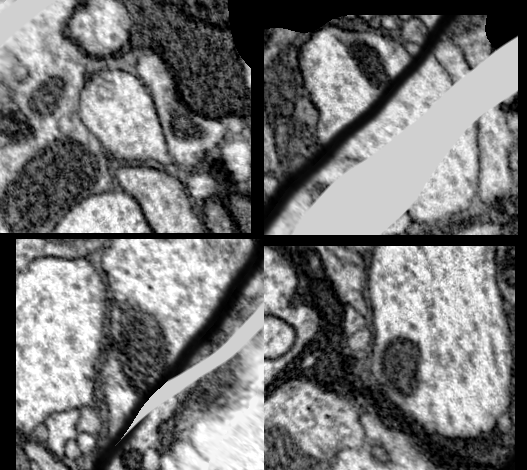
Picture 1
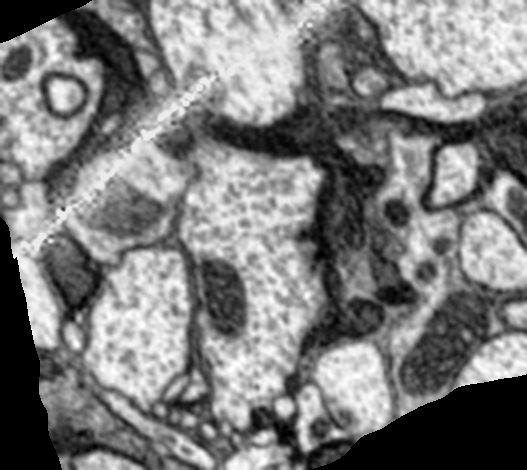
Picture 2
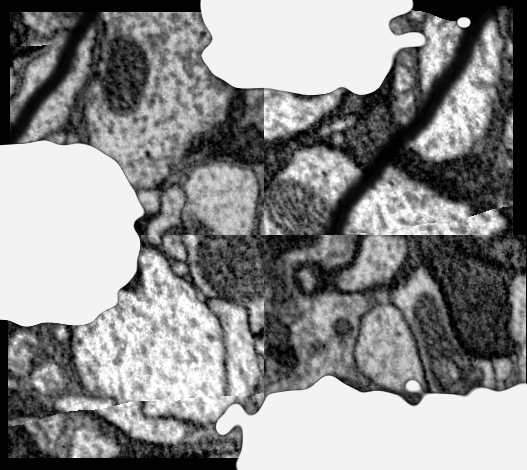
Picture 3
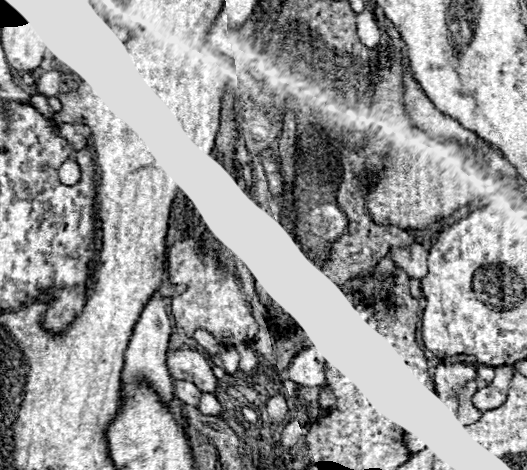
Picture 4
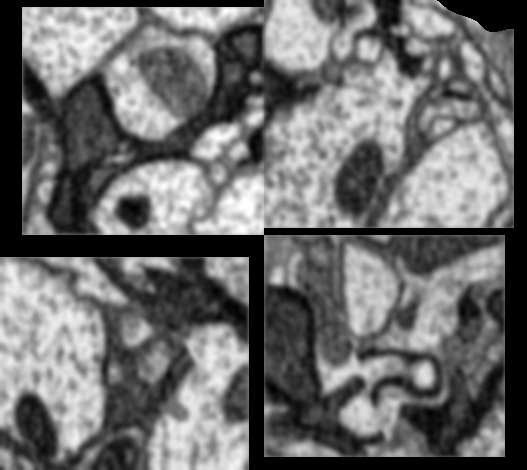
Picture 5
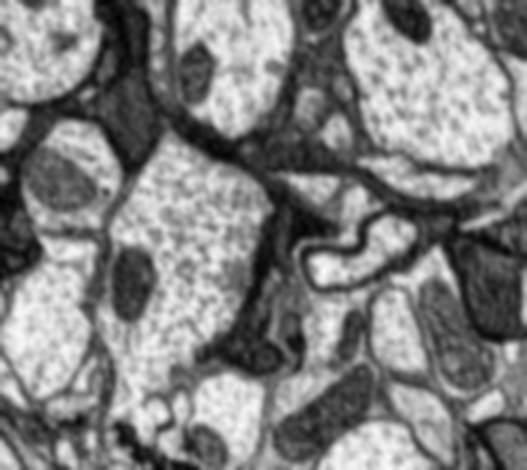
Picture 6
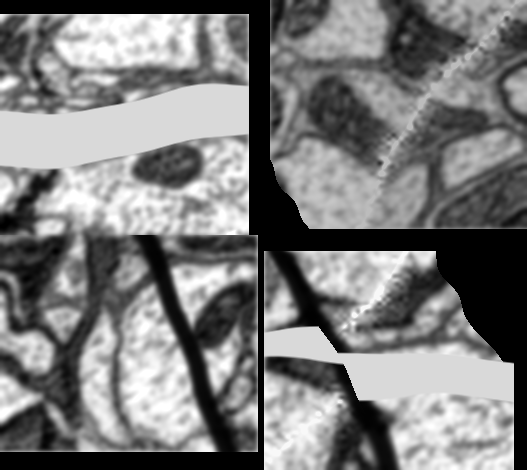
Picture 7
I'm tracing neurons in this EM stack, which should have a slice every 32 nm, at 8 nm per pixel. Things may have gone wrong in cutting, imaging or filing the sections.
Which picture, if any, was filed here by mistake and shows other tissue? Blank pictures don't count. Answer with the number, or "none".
4

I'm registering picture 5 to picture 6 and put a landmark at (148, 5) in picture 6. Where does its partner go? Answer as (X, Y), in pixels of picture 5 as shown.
(42, 226)

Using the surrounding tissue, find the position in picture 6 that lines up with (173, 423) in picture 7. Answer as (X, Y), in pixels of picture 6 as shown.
(495, 121)

